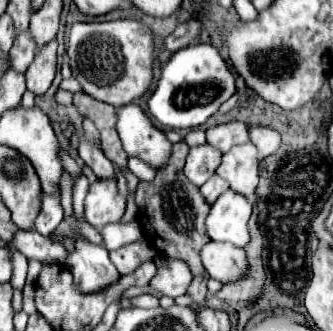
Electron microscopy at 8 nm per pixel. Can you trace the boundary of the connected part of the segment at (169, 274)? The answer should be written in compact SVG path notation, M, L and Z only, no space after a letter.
M156 256L154 262L158 266L158 272L156 272L154 280L150 282L150 286L170 298L178 298L178 296L186 294L190 280L192 280L192 272L186 266L186 262L172 260L166 256Z

